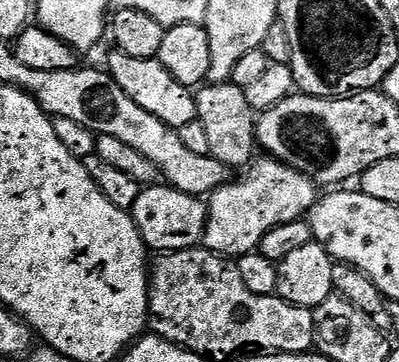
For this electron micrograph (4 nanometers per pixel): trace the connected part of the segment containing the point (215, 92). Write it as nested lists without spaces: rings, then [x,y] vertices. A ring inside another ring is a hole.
[[[232,81],[204,84],[195,91],[196,117],[206,128],[210,143],[210,157],[229,168],[247,167],[258,150],[256,141],[257,111],[250,108],[246,92]],[[253,153],[253,154],[252,154]]]

